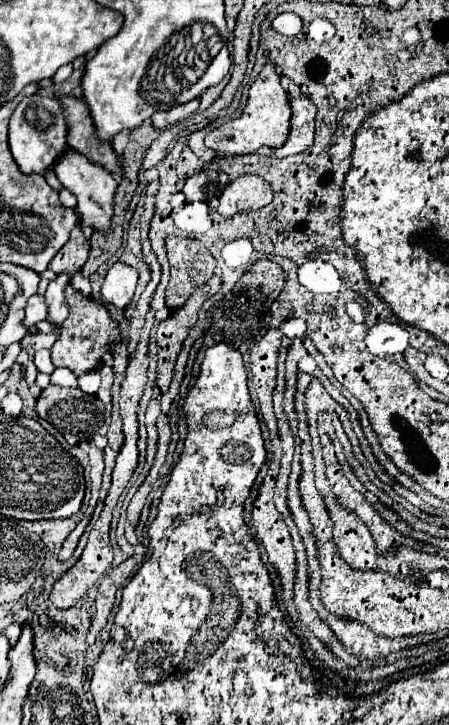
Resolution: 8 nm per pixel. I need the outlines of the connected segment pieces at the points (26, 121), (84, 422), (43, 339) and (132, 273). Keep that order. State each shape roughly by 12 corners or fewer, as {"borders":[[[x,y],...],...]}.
{"borders":[[[26,96],[8,144],[24,174],[46,174],[70,148],[62,104]],[[50,384],[36,414],[74,446],[104,424],[104,404]],[[52,326],[50,334],[34,334],[22,340],[26,344],[34,346],[34,350],[52,348],[58,340],[58,334]],[[116,262],[102,284],[106,304],[126,308],[138,270]]]}

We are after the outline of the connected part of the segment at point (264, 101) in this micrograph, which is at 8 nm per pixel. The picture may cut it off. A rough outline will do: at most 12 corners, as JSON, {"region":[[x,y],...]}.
{"region":[[266,64],[242,118],[204,142],[226,156],[280,148],[290,134],[288,92]]}

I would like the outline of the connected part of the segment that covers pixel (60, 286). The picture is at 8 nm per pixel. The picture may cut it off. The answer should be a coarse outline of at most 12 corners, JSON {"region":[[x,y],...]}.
{"region":[[58,274],[46,288],[48,322],[62,326],[70,274]]}

